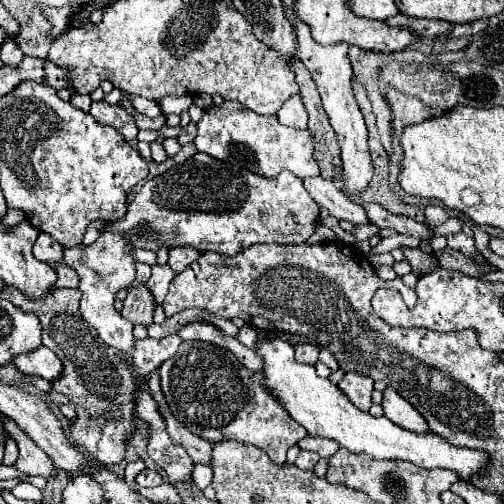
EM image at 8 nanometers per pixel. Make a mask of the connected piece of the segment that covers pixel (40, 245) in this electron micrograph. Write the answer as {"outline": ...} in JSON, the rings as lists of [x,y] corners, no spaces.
{"outline":[[[40,233],[34,243],[34,257],[44,263],[60,263],[62,261],[62,245],[54,241],[48,233]]]}

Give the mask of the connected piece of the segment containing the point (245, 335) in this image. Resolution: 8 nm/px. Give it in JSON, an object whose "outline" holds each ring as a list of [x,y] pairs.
{"outline":[[[245,324],[237,335],[237,340],[244,346],[254,349],[258,340],[258,332],[255,327],[250,324]]]}

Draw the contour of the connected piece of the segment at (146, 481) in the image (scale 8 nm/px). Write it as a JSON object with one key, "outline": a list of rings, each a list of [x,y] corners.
{"outline":[[[144,469],[144,471],[136,477],[136,483],[138,483],[140,487],[158,487],[158,485],[162,483],[162,477],[160,477],[160,473],[154,471],[154,469]]]}

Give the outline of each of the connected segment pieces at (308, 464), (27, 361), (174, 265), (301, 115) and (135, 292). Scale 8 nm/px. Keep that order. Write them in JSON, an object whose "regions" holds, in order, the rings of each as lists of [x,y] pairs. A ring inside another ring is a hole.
{"regions":[[[[300,451],[300,455],[298,455],[298,459],[294,461],[294,465],[296,465],[298,469],[308,469],[308,471],[312,471],[314,465],[318,463],[318,459],[320,459],[320,455],[314,453],[314,451]]],[[[38,347],[32,353],[22,353],[20,357],[14,359],[14,365],[26,373],[26,375],[36,375],[46,379],[48,383],[56,383],[62,377],[62,361],[56,357],[56,353],[52,353],[50,349]]],[[[174,247],[168,251],[168,267],[174,273],[182,273],[192,261],[196,261],[200,253],[196,249],[188,249],[188,247]]],[[[292,95],[276,113],[278,123],[284,127],[294,127],[294,129],[306,129],[308,125],[308,113],[302,103],[300,95]]],[[[140,285],[138,289],[130,287],[128,295],[124,299],[124,305],[120,309],[120,315],[134,325],[148,327],[148,325],[152,325],[152,313],[154,313],[152,293],[148,293],[146,285]]]]}

